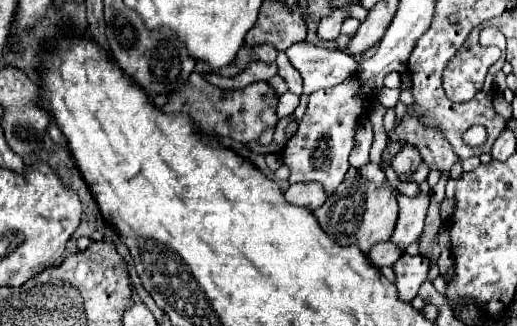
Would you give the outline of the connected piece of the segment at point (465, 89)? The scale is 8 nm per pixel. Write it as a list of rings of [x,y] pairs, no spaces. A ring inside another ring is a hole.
[[[475,27],[469,33],[469,39],[463,43],[461,51],[449,59],[443,71],[443,89],[453,103],[465,103],[473,99],[483,87],[489,67],[501,57],[499,47],[479,45],[479,31],[481,27]]]

